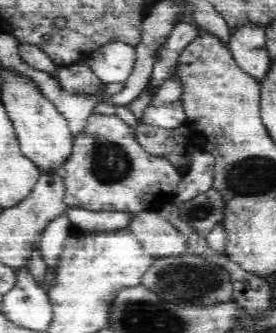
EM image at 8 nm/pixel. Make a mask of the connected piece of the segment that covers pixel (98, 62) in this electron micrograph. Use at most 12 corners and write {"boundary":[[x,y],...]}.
{"boundary":[[106,44],[84,57],[103,84],[126,84],[136,48]]}

